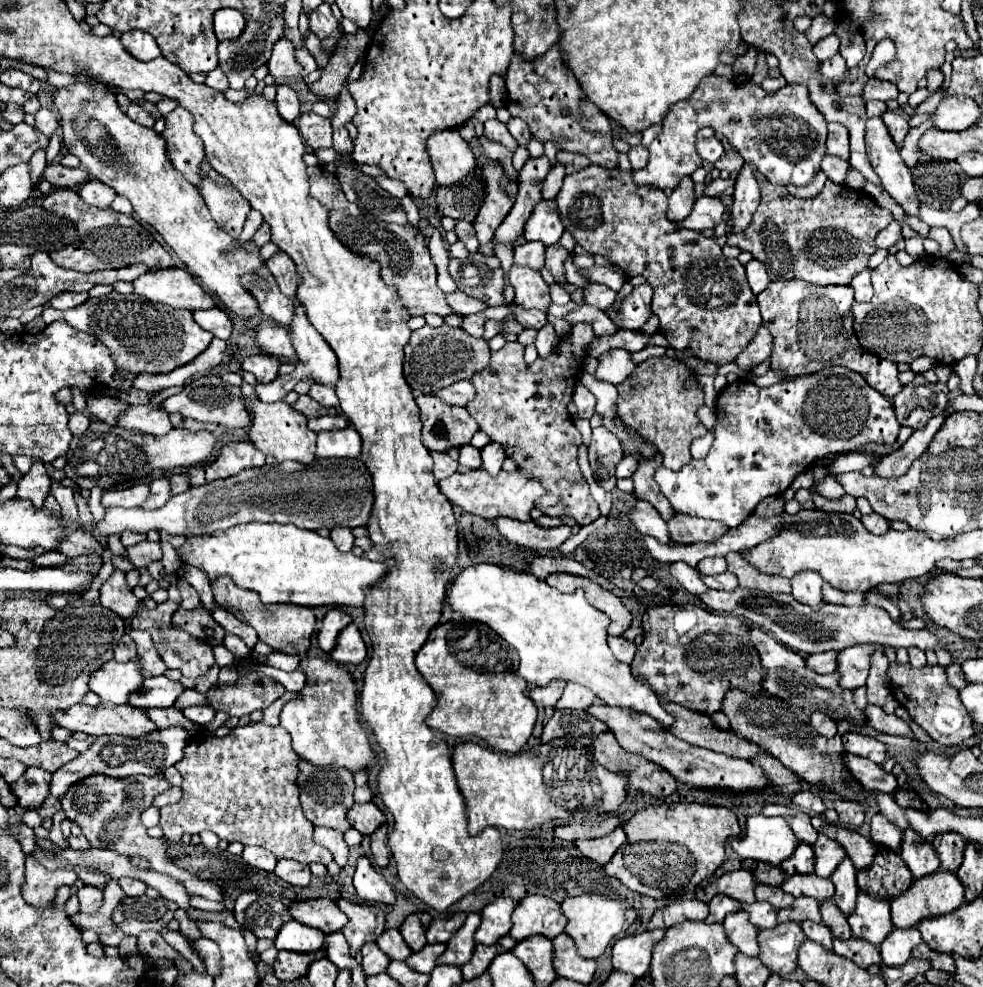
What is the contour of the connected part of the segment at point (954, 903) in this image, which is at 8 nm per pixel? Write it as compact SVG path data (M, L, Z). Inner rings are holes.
M938 869L936 873L930 873L922 879L914 879L912 889L908 889L908 893L902 893L896 901L890 901L892 921L896 927L912 927L912 925L918 925L918 921L922 921L926 917L950 913L950 911L958 909L962 903L964 903L964 889L962 889L962 883L956 877L956 873Z

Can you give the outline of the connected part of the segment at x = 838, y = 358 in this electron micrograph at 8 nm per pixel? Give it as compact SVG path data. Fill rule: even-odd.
M808 281L770 283L758 295L758 305L762 311L762 325L768 327L774 337L774 351L770 355L772 369L784 369L786 377L796 377L844 365L860 373L870 387L892 399L902 389L900 382L910 383L915 373L910 369L898 374L896 363L884 361L860 347L852 329L852 303L854 293L850 285L808 285Z

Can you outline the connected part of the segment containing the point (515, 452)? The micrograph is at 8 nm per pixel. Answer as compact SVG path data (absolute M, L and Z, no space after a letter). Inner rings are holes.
M578 323L572 327L568 339L560 339L556 351L548 359L538 357L532 365L524 363L524 345L518 341L506 343L500 351L492 353L490 365L470 379L476 387L476 397L466 409L492 441L506 447L508 457L514 459L520 469L530 471L544 485L548 493L536 501L536 507L548 517L572 517L584 527L596 521L600 511L576 461L582 437L566 405L572 401L584 349L588 341L594 339L594 331L588 323Z

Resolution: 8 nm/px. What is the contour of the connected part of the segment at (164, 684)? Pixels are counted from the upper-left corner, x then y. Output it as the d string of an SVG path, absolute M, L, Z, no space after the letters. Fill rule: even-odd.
M160 675L160 677L146 679L140 691L132 693L128 703L132 707L172 707L182 693L184 687L180 681L172 681Z

